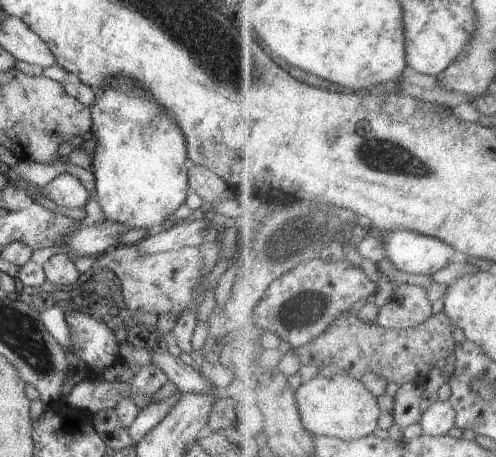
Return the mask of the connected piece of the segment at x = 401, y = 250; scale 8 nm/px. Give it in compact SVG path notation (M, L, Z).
M413 230L381 233L387 257L399 270L431 276L448 268L460 257L457 248L438 237Z

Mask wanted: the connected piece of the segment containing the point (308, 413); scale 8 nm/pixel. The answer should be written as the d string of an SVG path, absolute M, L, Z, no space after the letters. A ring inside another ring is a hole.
M341 372L333 377L318 374L304 382L297 390L297 399L304 424L316 436L328 435L346 440L364 438L376 433L384 411L380 398L370 392L359 376Z

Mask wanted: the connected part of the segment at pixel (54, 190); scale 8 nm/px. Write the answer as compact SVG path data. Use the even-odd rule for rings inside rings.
M66 172L38 188L42 194L62 208L83 208L90 198L90 192L74 175Z

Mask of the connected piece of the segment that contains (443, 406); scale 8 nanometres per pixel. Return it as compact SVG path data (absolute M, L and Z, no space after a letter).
M437 400L424 412L420 420L424 432L431 435L448 435L457 426L457 410L451 400Z

